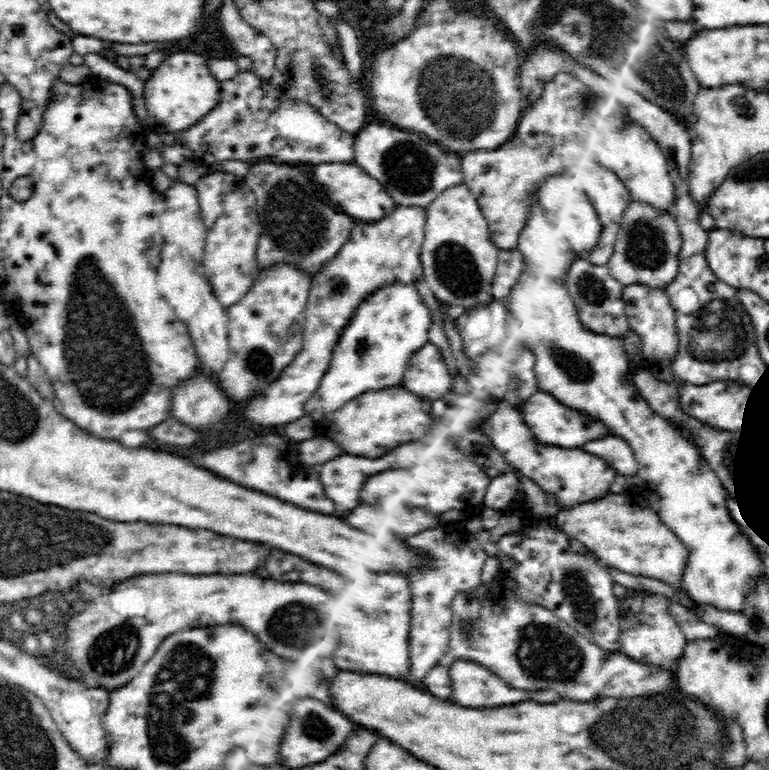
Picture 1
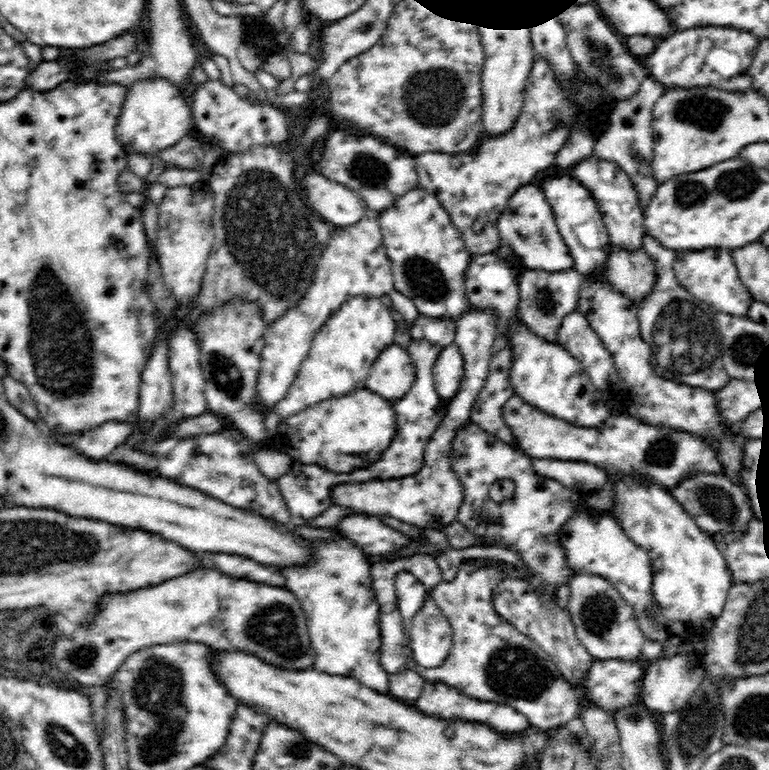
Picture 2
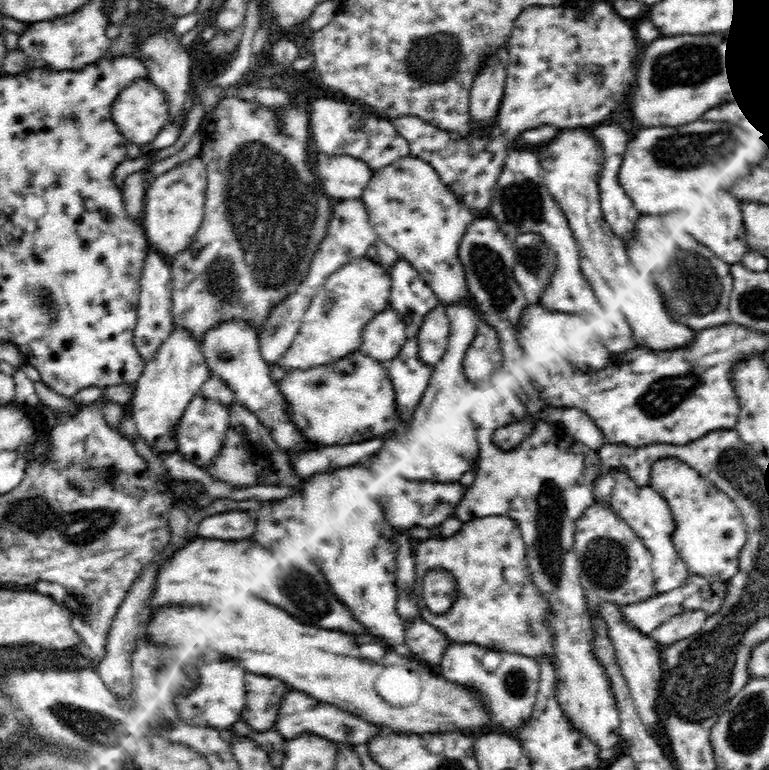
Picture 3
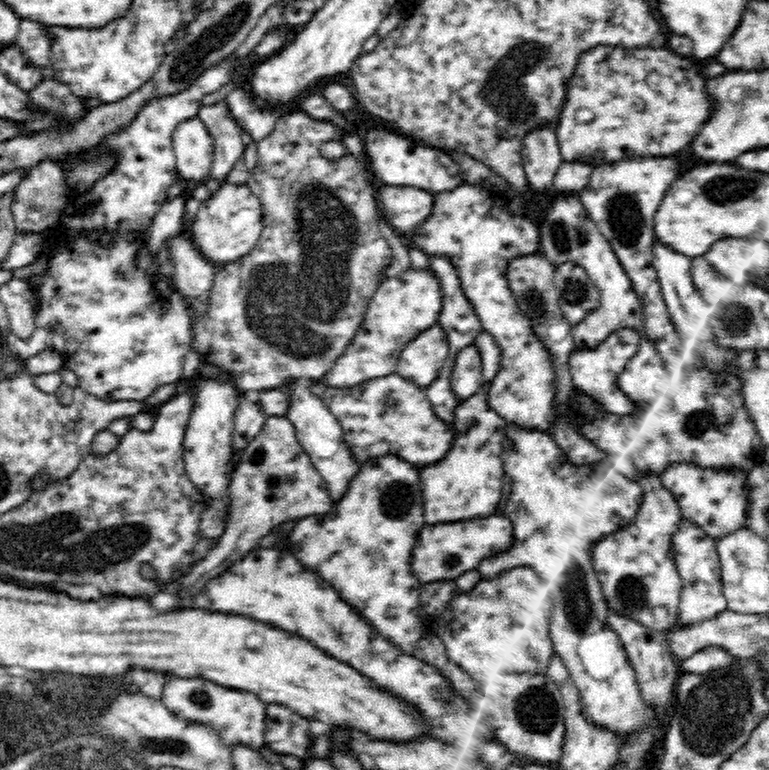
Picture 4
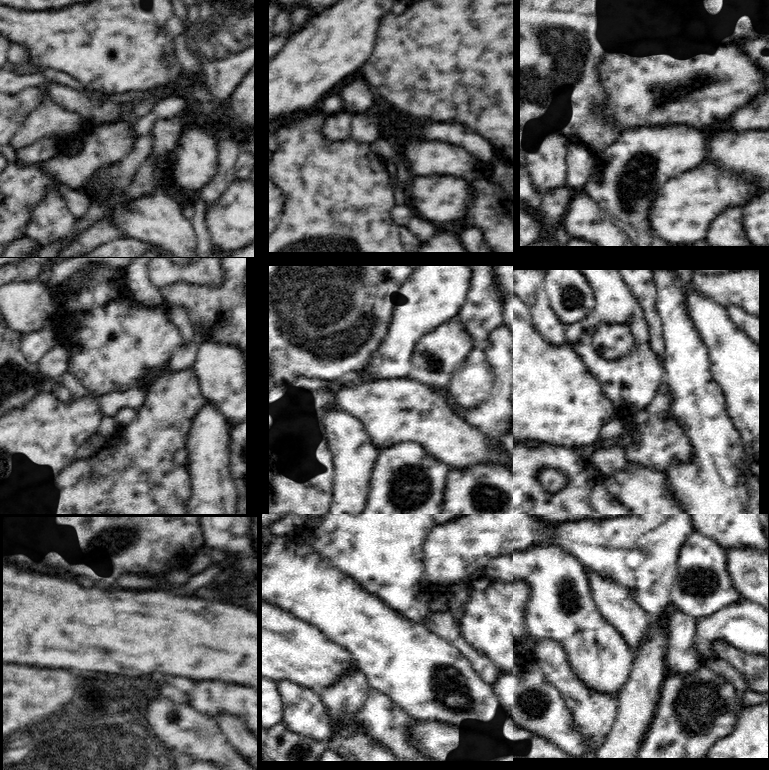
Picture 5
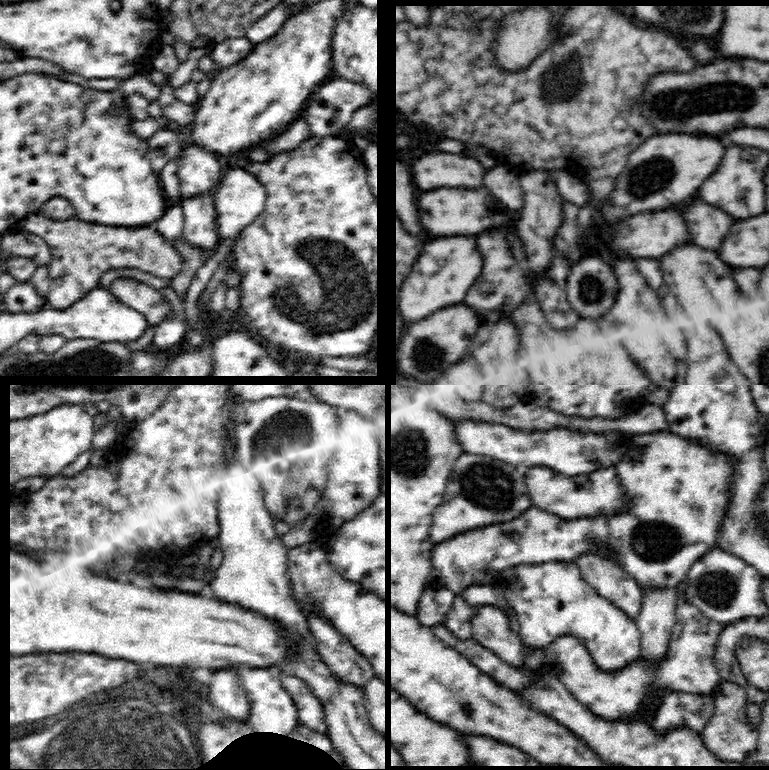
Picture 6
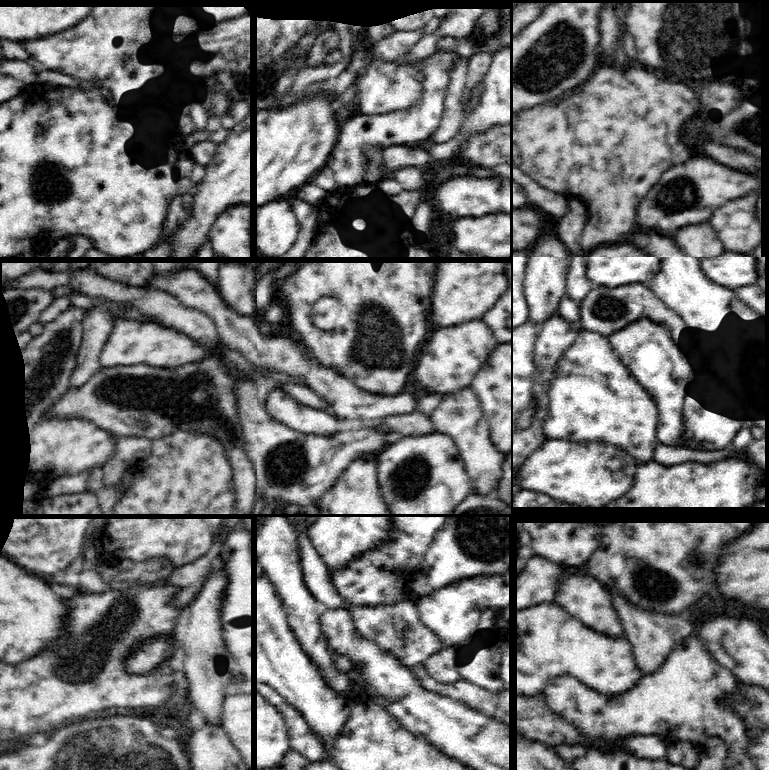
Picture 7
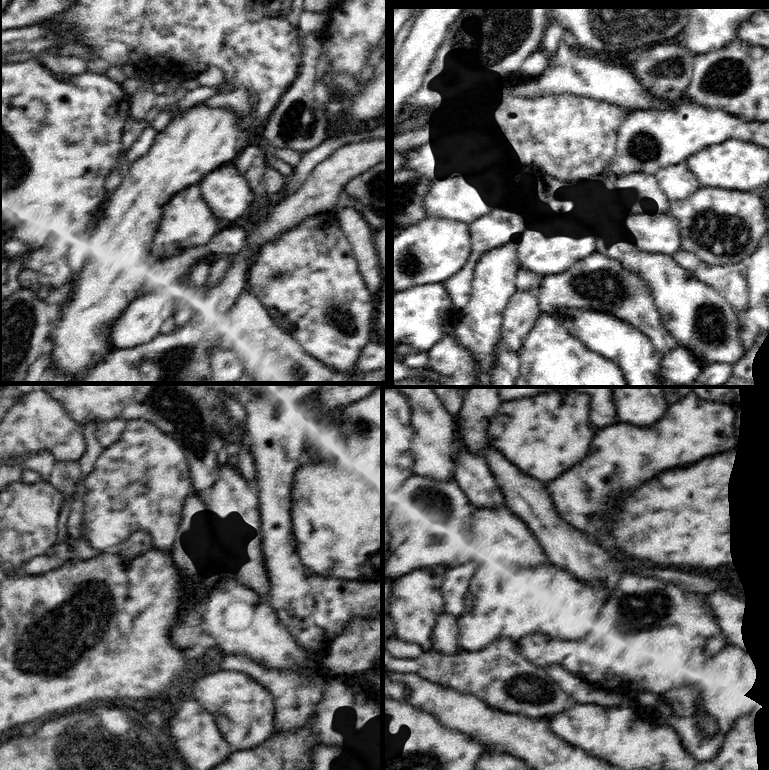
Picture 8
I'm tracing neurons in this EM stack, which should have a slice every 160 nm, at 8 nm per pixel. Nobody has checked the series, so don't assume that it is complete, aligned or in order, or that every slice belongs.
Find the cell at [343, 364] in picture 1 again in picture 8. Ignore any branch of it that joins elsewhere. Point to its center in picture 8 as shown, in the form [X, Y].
[431, 251]

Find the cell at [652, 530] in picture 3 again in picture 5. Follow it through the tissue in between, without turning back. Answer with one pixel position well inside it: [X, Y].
[703, 587]

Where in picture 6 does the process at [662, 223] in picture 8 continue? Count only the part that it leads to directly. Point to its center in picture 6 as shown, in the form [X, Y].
[754, 242]

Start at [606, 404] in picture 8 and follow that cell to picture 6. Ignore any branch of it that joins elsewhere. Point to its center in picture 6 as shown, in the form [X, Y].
[579, 373]

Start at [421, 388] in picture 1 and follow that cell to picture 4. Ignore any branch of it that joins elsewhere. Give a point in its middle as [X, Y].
[420, 363]

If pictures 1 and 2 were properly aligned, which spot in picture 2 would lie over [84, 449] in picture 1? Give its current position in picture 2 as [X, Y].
[48, 458]

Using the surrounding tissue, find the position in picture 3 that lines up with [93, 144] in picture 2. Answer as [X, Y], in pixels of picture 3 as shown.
[80, 122]

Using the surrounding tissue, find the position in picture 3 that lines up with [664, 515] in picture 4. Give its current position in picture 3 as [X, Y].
[632, 482]

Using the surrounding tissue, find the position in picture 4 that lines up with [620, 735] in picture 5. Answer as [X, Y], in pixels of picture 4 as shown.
[625, 741]

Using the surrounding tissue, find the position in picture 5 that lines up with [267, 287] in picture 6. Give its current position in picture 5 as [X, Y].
[293, 303]

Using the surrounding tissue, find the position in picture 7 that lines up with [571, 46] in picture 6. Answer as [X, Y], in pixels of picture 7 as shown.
[584, 74]

